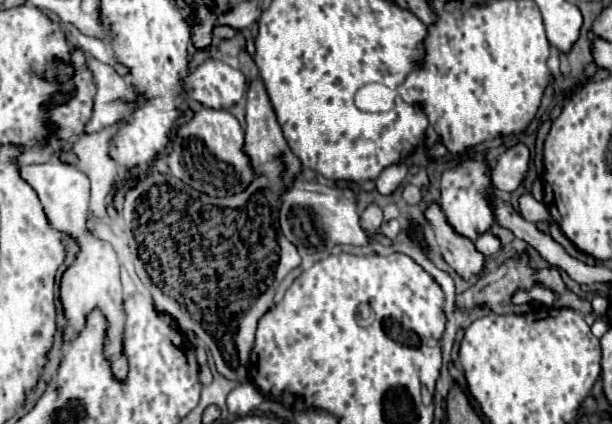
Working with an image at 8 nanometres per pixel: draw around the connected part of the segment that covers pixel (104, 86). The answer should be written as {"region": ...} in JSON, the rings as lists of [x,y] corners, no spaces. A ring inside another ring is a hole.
{"region":[[[85,54],[85,64],[87,70],[93,74],[97,94],[93,102],[91,120],[87,122],[83,132],[93,134],[101,132],[105,126],[115,124],[129,112],[133,112],[133,92],[127,88],[125,78],[121,78],[113,66],[99,62],[91,54]]]}

